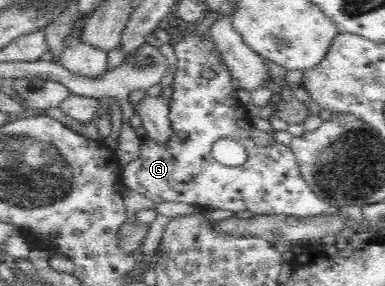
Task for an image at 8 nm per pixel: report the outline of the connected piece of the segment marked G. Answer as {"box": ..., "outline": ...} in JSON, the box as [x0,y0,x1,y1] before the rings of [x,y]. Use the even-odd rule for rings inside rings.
{"box":[122,35,341,218],"outline":[[[196,35],[181,37],[174,46],[177,54],[177,71],[174,76],[174,93],[170,100],[169,116],[173,128],[170,146],[158,146],[154,140],[144,138],[140,145],[140,156],[129,164],[122,173],[124,186],[144,194],[154,203],[172,201],[196,204],[199,209],[212,206],[216,209],[231,210],[234,213],[250,210],[256,215],[286,215],[304,218],[316,214],[341,212],[336,207],[326,205],[322,199],[306,184],[299,164],[290,145],[274,142],[269,146],[258,146],[250,132],[252,117],[248,106],[242,104],[231,84],[231,74],[216,52],[211,38],[197,39]],[[218,139],[230,139],[245,146],[247,161],[242,166],[229,167],[218,162],[211,153],[213,144]]]}

